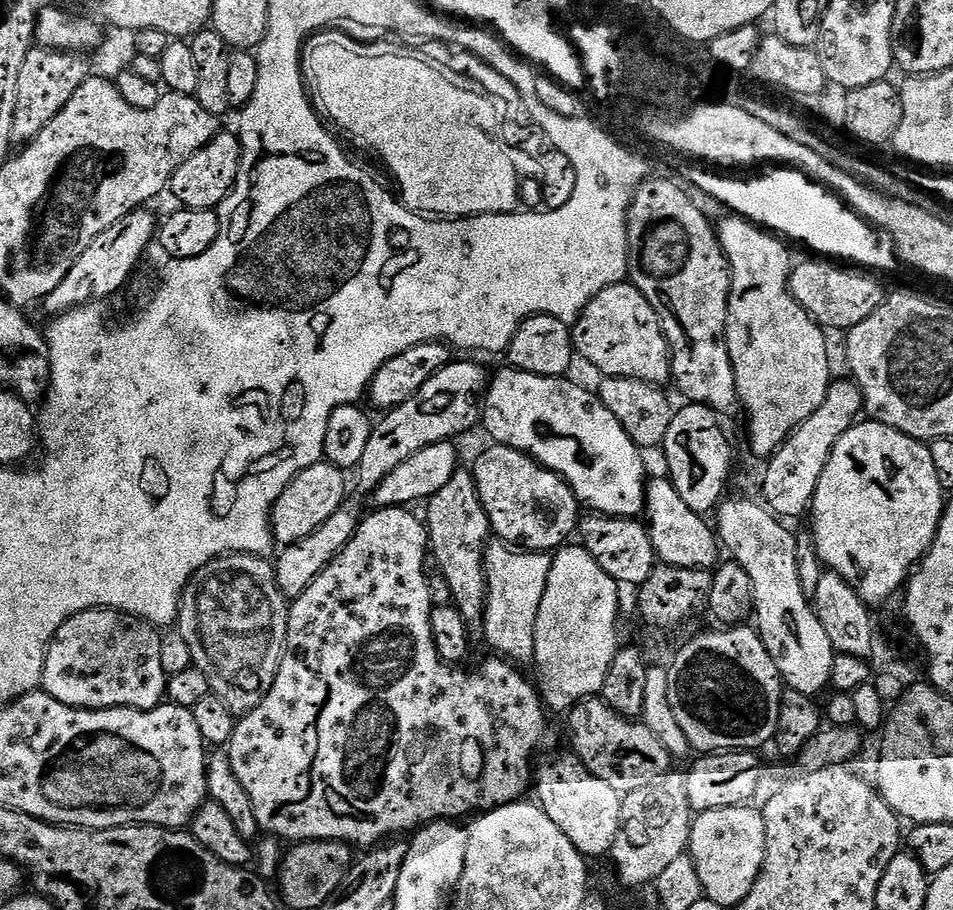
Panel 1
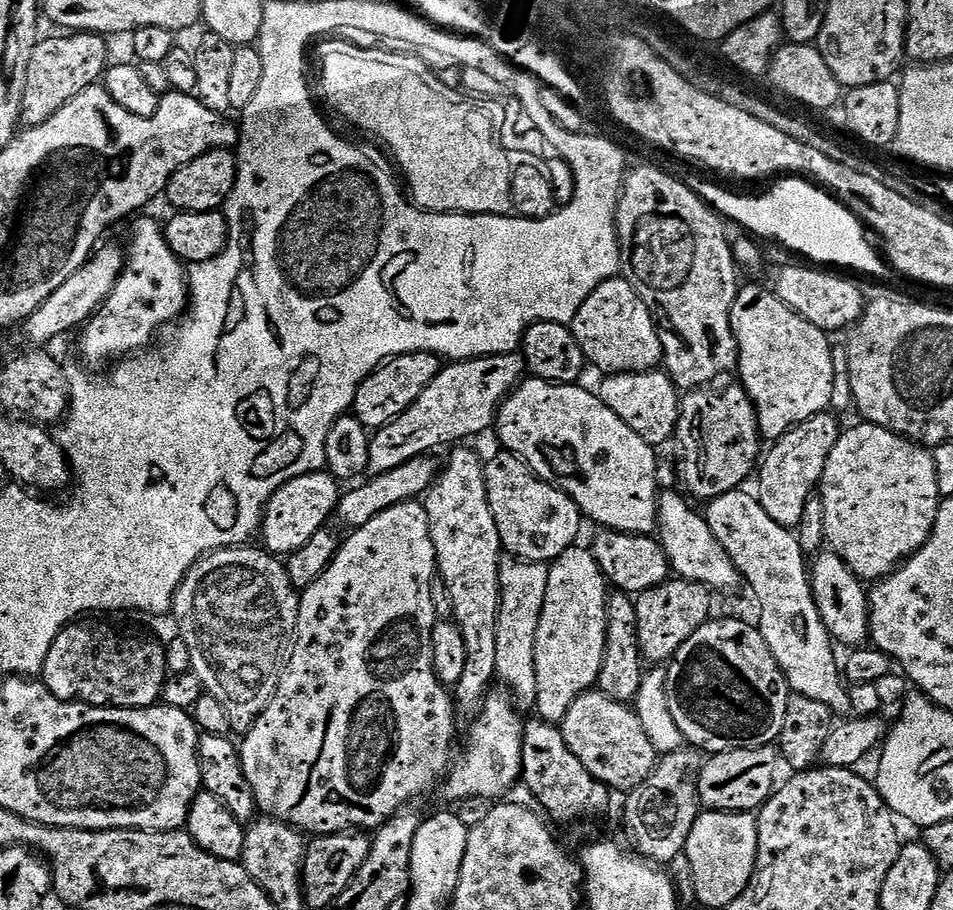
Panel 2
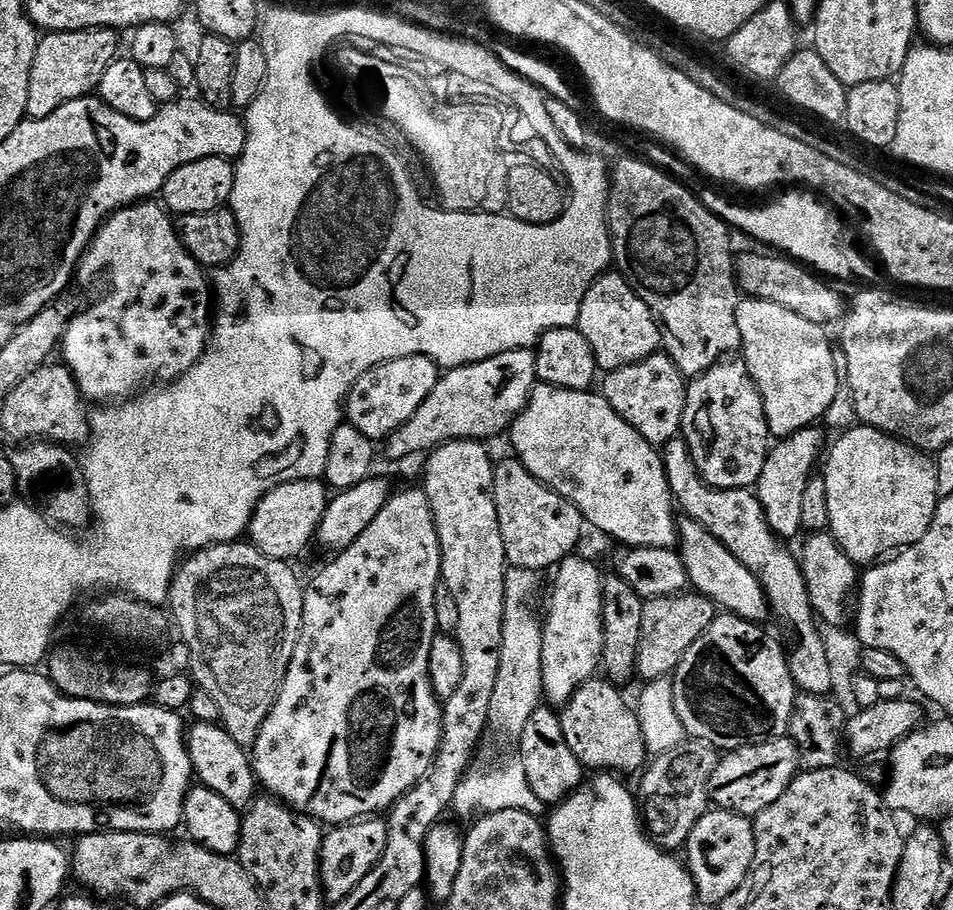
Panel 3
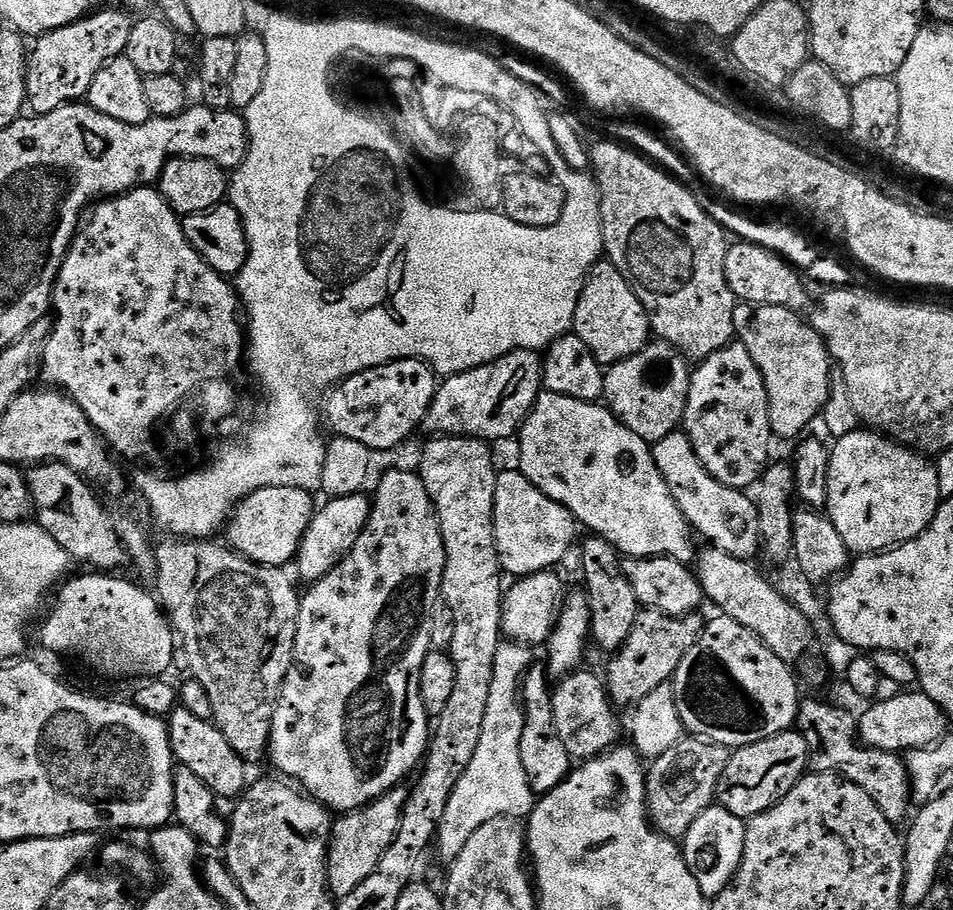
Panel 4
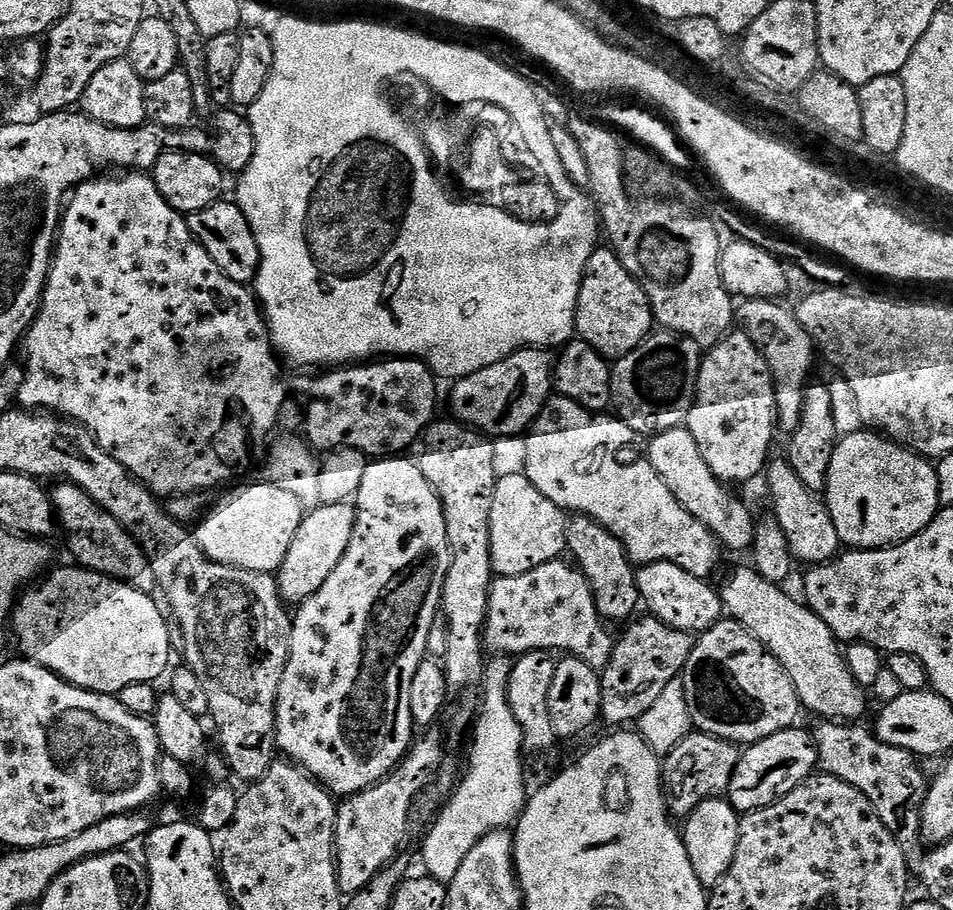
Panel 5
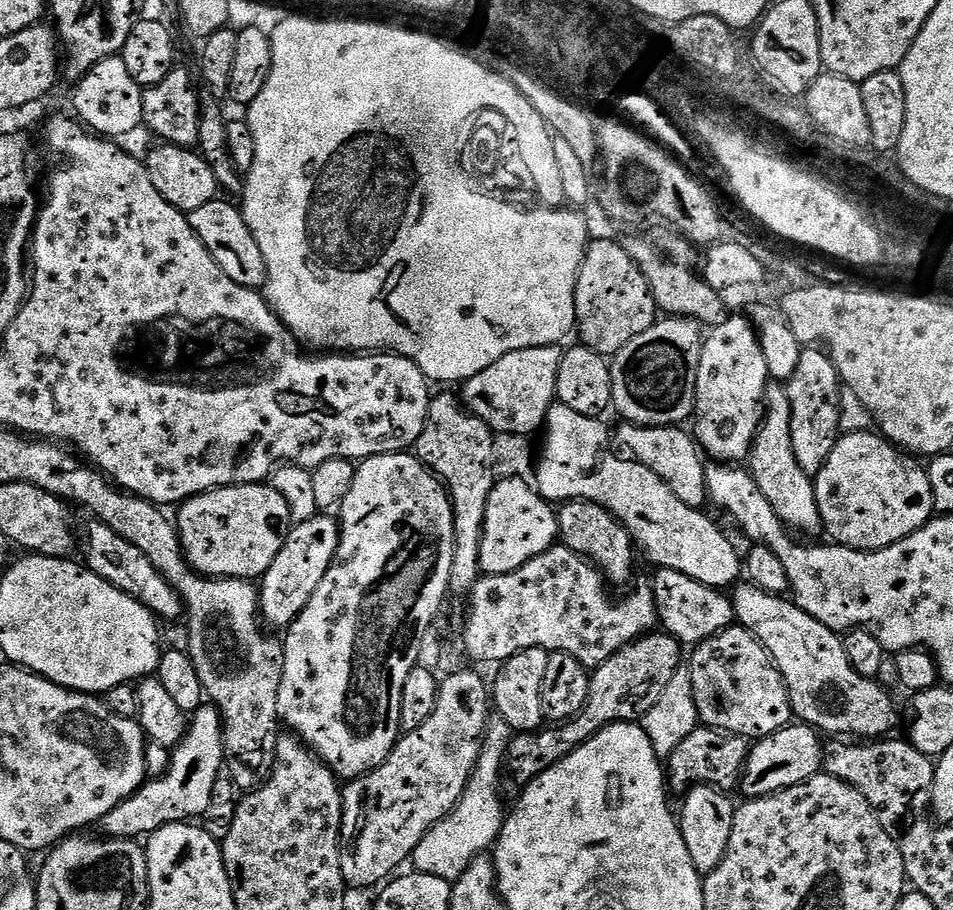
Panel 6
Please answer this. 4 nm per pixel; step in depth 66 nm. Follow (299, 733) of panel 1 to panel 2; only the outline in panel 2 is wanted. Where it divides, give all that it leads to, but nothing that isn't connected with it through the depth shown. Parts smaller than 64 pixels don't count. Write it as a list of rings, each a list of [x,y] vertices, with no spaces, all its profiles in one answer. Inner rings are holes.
[[[408,500],[404,504],[398,506],[390,506],[390,510],[382,510],[382,514],[378,514],[378,518],[374,518],[370,522],[366,522],[366,526],[355,529],[351,533],[349,540],[345,539],[341,543],[340,548],[336,552],[336,557],[330,562],[330,566],[326,566],[326,570],[322,573],[309,588],[300,592],[300,605],[298,606],[298,622],[296,623],[296,638],[292,642],[292,650],[288,653],[288,662],[284,665],[284,673],[278,682],[278,690],[274,694],[274,698],[266,706],[266,710],[262,710],[262,714],[252,723],[251,728],[243,733],[242,739],[239,741],[238,749],[242,770],[245,772],[246,779],[253,787],[256,795],[256,802],[259,811],[263,815],[270,816],[274,820],[281,820],[294,828],[299,828],[305,834],[327,834],[330,832],[347,832],[349,830],[375,830],[384,824],[398,809],[405,807],[415,796],[420,796],[444,771],[448,768],[448,759],[452,756],[452,739],[456,736],[456,712],[457,705],[454,703],[454,696],[445,684],[439,680],[435,674],[435,667],[432,665],[432,642],[431,632],[433,626],[438,621],[436,614],[436,600],[432,597],[432,579],[437,579],[436,571],[436,551],[434,550],[434,542],[430,538],[430,522],[426,518],[426,510],[423,503],[416,500]],[[489,691],[478,709],[476,721],[468,732],[464,749],[452,760],[448,768],[448,781],[444,784],[444,796],[448,800],[492,800],[509,791],[521,779],[522,742],[525,717],[520,717],[517,701],[511,691]]]

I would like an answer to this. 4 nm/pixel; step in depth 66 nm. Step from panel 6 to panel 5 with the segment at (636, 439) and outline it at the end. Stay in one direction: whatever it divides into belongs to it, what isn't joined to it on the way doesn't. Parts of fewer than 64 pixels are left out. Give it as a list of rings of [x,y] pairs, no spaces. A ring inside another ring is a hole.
[[[686,426],[671,428],[651,437],[646,444],[648,461],[658,470],[662,482],[678,498],[678,502],[687,512],[694,514],[698,522],[709,528],[725,549],[733,548],[736,552],[747,553],[756,537],[757,517],[729,490],[724,481],[718,479],[706,466],[694,434]],[[728,491],[728,492],[727,492]]]

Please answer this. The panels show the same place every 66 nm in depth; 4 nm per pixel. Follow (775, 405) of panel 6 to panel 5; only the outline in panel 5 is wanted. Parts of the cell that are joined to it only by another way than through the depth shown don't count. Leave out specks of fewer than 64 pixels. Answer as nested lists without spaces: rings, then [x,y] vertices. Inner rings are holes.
[[[773,459],[767,465],[768,492],[772,495],[775,515],[786,534],[786,542],[790,542],[793,557],[804,566],[826,564],[841,555],[842,545],[838,538],[838,529],[834,526],[834,518],[830,518],[827,503],[817,493],[803,484],[802,478],[794,472],[787,459]]]

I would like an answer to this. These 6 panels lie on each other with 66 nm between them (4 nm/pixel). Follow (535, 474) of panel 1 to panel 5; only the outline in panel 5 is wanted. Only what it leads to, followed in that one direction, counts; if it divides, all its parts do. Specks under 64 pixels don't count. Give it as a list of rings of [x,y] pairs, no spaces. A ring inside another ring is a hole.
[[[519,471],[516,472],[510,473],[509,476],[501,475],[497,479],[494,502],[490,506],[490,558],[492,559],[493,573],[496,576],[526,574],[546,562],[561,559],[568,546],[566,530],[569,517],[566,515],[565,509],[550,502],[550,498],[546,498],[546,494],[542,494],[542,490],[535,488],[528,481],[527,476]]]

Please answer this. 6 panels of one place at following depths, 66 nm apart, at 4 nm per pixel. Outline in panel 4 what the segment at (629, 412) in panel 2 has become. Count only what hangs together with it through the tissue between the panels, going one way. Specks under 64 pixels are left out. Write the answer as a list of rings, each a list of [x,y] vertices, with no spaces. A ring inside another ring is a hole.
[[[657,339],[638,354],[611,365],[605,371],[602,400],[625,426],[651,446],[683,425],[692,373],[687,356],[674,345]]]

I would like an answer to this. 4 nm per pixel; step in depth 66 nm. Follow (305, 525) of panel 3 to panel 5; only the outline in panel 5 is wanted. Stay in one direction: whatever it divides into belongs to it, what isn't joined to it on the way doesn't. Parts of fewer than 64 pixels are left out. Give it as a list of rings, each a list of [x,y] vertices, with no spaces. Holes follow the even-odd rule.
[[[280,482],[267,483],[248,484],[230,493],[225,500],[217,502],[216,508],[209,510],[204,521],[201,519],[195,525],[196,541],[214,562],[242,570],[279,573],[290,542],[294,542],[294,534],[302,526],[306,507],[291,487]]]

